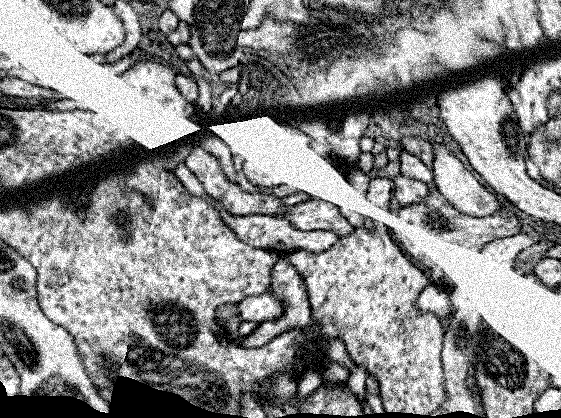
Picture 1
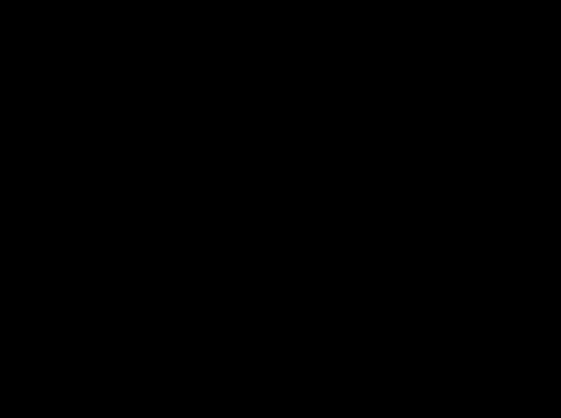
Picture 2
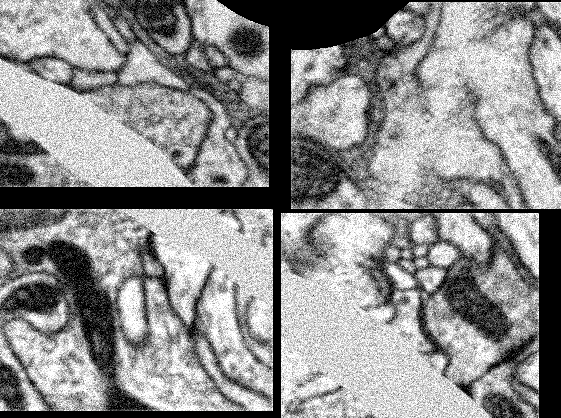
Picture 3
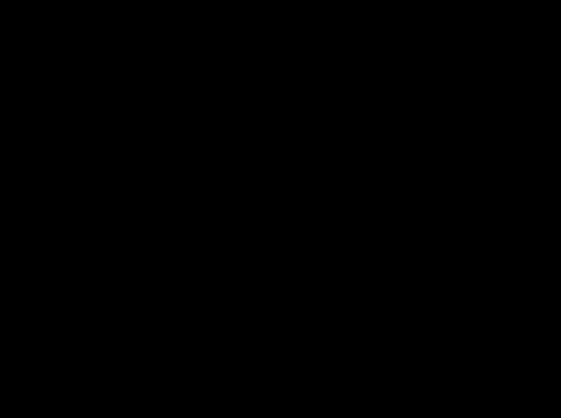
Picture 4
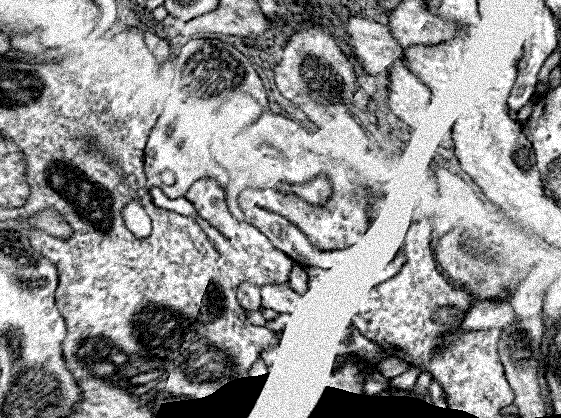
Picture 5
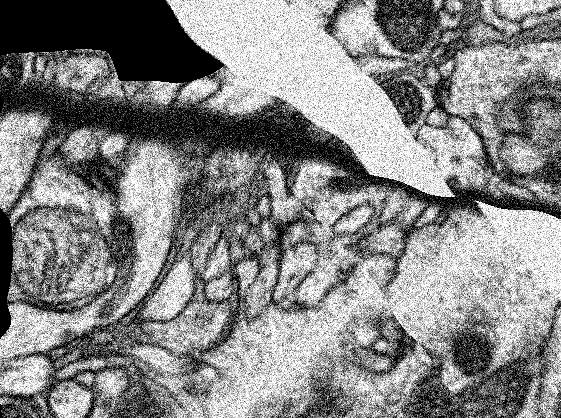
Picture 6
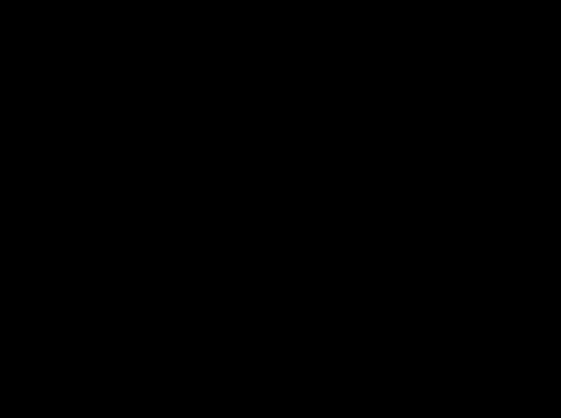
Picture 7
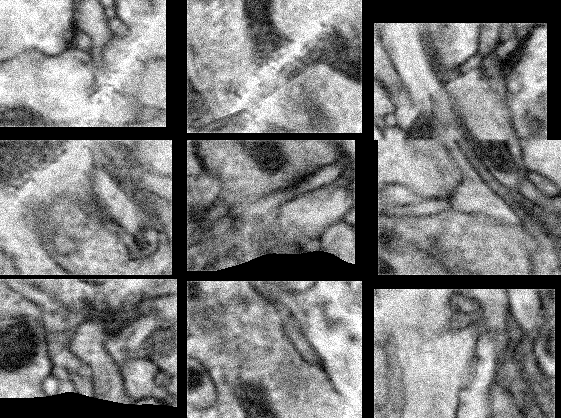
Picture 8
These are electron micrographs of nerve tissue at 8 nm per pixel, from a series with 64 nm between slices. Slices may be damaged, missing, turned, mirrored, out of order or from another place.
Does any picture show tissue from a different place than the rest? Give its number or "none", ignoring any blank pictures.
none

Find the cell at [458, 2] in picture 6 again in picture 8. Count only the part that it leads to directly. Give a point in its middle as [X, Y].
[531, 192]

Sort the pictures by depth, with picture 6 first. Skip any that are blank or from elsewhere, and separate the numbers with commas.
6, 1, 5, 3, 8

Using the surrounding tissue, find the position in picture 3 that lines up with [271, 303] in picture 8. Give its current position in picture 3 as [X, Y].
[119, 223]

